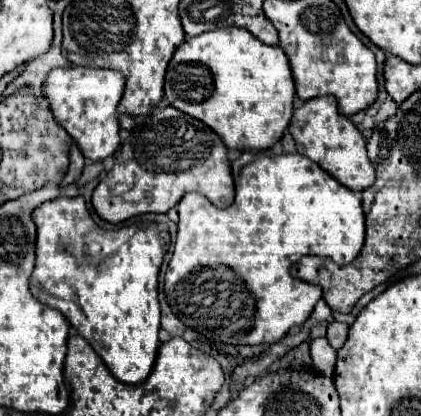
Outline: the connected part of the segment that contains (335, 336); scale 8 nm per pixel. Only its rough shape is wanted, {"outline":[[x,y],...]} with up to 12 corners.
{"outline":[[329,323],[327,339],[333,349],[347,341],[349,325]]}

